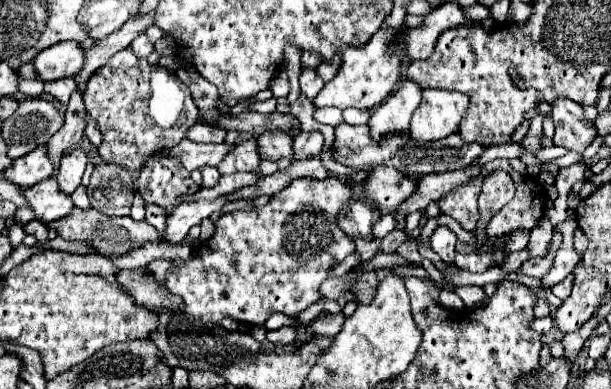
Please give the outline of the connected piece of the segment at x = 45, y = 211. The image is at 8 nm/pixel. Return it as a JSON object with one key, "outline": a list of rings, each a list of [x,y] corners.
{"outline":[[[55,177],[43,179],[41,183],[27,187],[25,197],[31,201],[33,213],[41,221],[51,221],[51,219],[69,215],[75,207],[71,195],[67,195],[59,189],[59,183]]]}

